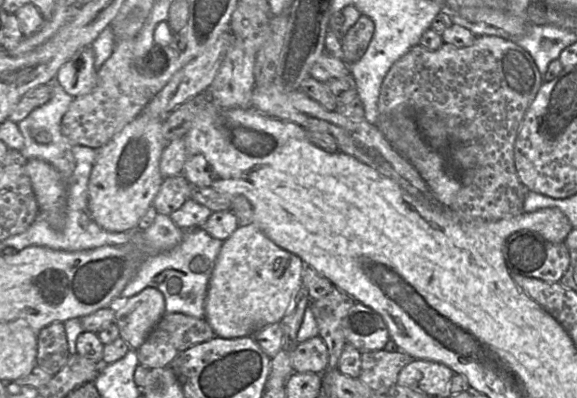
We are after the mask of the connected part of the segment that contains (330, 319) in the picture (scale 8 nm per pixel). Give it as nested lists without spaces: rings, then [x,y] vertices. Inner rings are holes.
[[[333,287],[320,299],[310,300],[309,306],[315,316],[319,336],[328,349],[327,369],[338,368],[338,361],[346,343],[343,320],[355,302],[351,296],[337,287]]]

